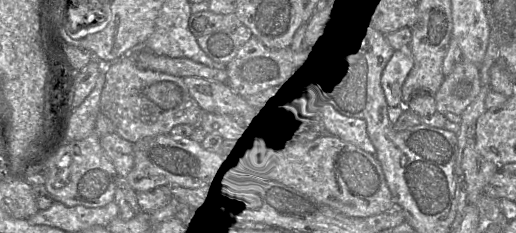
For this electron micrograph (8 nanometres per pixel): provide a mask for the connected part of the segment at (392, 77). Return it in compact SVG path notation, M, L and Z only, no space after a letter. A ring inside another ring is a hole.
M408 46L395 50L389 56L380 75L380 87L389 107L402 105L401 87L413 66Z

